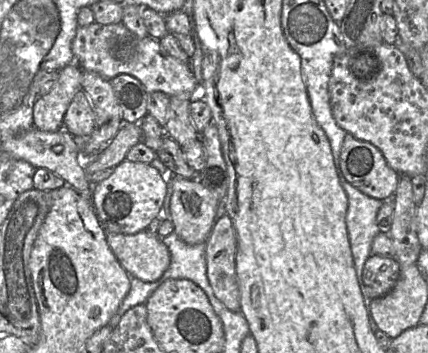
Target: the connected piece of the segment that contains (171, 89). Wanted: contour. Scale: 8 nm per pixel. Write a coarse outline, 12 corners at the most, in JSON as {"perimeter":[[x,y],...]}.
{"perimeter":[[123,22],[79,26],[74,63],[147,93],[203,99],[190,64]]}

